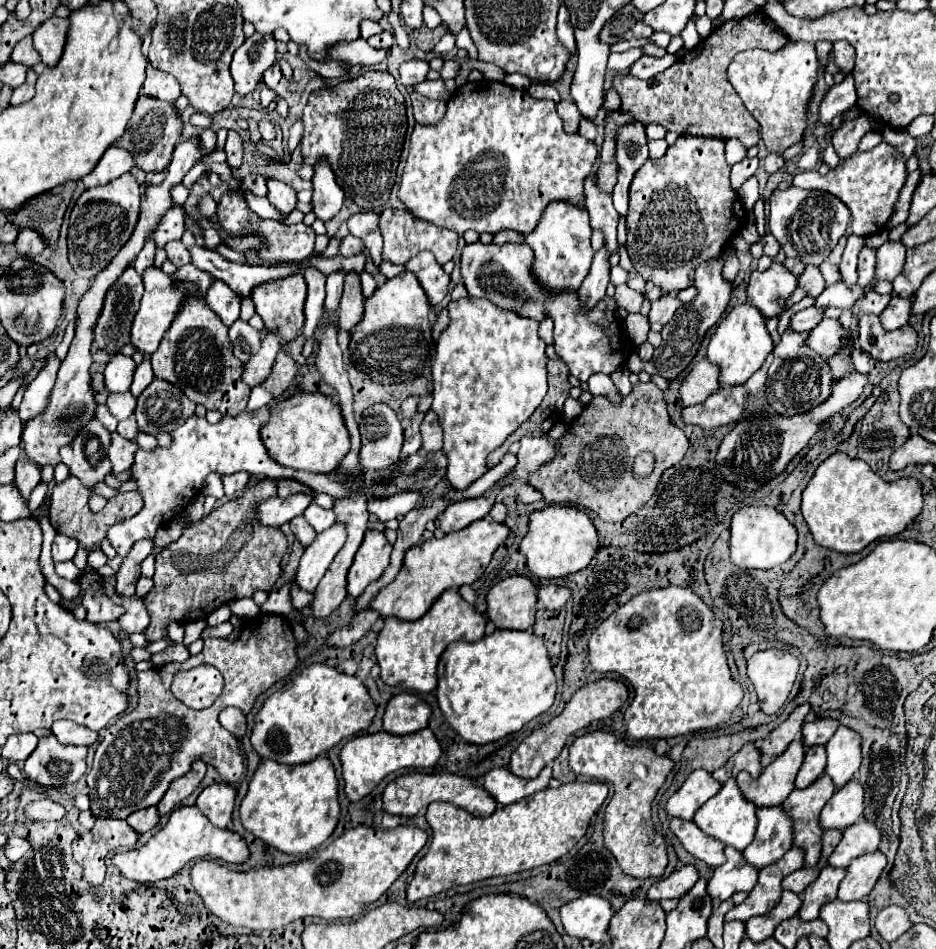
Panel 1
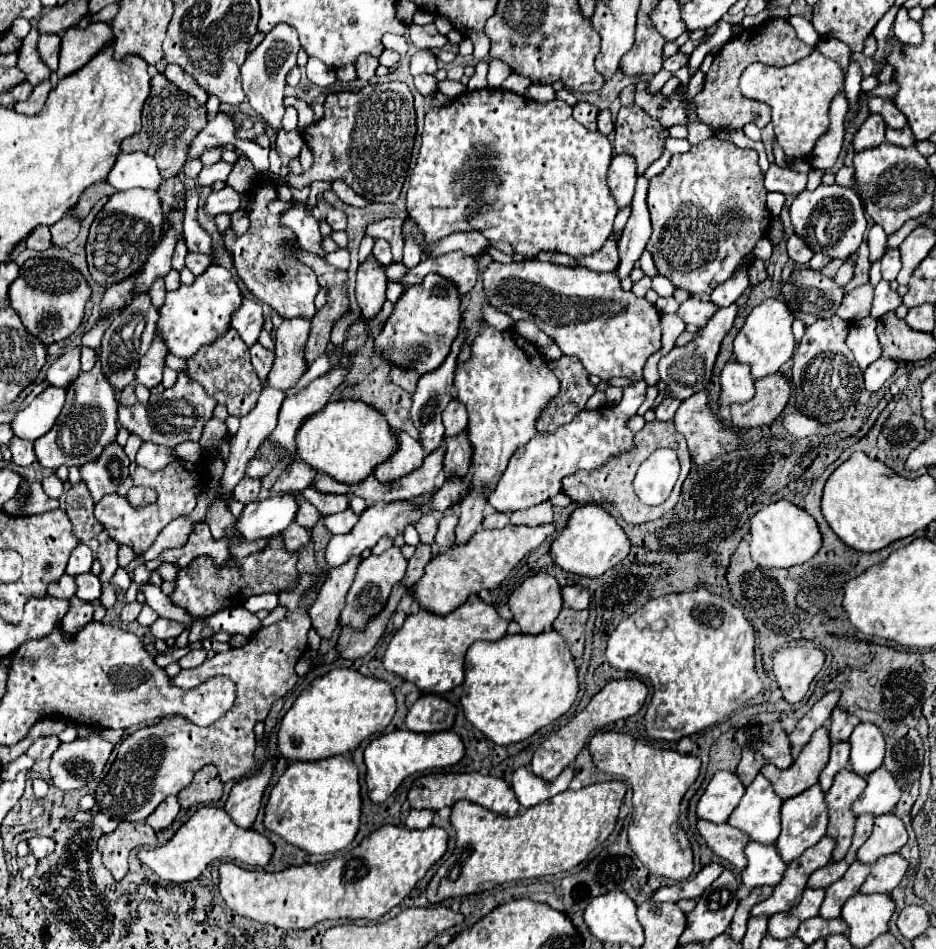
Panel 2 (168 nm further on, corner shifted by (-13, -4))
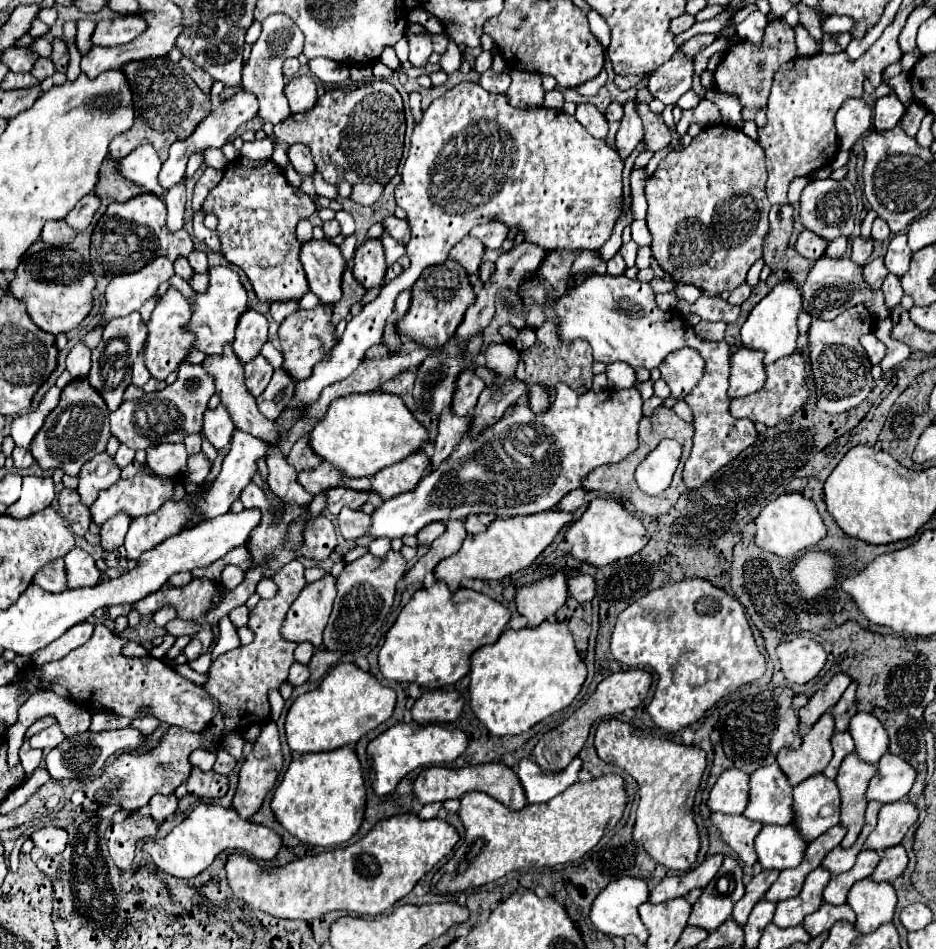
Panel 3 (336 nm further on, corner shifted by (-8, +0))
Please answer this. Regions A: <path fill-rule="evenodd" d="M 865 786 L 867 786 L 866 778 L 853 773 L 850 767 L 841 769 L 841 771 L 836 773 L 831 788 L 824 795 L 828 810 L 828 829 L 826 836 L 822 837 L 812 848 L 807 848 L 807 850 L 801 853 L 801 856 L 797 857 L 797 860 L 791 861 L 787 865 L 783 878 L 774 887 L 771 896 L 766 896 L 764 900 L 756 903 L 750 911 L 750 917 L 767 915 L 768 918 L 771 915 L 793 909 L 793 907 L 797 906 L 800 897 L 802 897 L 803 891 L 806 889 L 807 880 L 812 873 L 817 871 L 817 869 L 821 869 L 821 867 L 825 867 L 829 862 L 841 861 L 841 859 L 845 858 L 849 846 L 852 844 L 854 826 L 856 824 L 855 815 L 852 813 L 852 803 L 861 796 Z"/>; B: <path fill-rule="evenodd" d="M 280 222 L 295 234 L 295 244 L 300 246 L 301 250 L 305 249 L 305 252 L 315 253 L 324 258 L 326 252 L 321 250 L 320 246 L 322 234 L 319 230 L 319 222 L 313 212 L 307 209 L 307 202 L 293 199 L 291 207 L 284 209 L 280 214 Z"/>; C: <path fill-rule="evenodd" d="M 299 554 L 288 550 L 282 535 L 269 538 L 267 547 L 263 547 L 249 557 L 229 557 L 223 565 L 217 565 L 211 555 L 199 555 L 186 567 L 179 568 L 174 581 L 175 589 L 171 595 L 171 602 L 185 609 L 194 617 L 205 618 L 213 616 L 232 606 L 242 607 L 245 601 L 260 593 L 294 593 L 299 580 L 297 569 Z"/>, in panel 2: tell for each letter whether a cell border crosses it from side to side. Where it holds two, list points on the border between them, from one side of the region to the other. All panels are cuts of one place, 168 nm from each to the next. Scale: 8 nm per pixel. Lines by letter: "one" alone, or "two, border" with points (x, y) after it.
A: two, border (826, 836), (830, 836), (834, 843), (831, 861)
B: one
C: one

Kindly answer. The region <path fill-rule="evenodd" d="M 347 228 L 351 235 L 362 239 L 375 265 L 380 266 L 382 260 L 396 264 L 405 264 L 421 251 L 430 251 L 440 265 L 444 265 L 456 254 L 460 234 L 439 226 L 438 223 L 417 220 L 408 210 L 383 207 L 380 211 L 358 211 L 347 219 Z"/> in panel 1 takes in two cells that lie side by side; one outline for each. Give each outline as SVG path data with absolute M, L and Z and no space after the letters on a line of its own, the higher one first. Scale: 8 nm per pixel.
M383 207L380 210L379 227L383 238L383 260L405 264L421 251L430 251L440 265L444 265L456 254L460 234L439 226L438 223L417 220L408 210Z
M358 211L347 219L351 235L362 239L375 265L383 260L383 238L379 227L380 211Z

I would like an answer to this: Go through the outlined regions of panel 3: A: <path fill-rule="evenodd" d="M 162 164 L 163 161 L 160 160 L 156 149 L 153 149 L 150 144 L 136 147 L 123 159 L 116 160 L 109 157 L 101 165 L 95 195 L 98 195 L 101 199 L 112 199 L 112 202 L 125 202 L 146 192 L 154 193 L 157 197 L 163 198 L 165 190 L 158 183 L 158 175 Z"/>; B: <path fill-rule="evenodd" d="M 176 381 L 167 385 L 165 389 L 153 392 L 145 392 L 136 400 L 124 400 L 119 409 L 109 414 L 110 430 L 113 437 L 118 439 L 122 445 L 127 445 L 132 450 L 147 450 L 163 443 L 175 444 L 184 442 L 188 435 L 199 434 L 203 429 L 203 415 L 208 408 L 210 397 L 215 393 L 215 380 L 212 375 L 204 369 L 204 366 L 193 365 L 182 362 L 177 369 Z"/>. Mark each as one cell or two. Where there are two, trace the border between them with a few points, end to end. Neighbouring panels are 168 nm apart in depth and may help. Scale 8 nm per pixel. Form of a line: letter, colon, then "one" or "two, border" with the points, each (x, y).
A: two, border (117, 160), (116, 171), (147, 191)
B: one

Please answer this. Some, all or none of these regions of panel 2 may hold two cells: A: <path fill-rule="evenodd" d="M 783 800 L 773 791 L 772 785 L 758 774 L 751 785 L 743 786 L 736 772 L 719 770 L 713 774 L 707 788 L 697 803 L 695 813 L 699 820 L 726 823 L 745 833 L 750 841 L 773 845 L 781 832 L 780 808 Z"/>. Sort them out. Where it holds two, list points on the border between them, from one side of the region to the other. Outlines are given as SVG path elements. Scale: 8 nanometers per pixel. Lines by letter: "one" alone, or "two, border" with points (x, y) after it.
A: two, border (746, 787), (736, 807), (728, 815), (726, 822)

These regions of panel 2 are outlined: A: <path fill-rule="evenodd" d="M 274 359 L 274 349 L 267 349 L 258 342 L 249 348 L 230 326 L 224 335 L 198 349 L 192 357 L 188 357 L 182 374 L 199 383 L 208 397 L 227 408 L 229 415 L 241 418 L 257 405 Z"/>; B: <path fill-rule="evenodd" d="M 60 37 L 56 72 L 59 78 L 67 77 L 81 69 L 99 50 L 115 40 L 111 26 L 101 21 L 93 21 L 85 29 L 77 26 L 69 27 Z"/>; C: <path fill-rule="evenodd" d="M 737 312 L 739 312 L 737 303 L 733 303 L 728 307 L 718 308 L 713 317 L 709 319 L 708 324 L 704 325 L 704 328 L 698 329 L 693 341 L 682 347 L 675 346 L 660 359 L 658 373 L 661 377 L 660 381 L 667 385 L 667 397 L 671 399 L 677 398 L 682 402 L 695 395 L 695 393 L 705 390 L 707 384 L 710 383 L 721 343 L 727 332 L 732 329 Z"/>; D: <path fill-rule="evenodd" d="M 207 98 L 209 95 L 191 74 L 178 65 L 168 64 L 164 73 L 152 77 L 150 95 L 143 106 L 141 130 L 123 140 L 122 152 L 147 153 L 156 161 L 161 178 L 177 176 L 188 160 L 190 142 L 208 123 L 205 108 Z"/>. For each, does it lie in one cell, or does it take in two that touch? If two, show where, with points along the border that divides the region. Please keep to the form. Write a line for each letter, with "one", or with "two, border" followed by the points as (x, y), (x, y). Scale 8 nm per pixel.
A: two, border (250, 348), (250, 362), (254, 372), (264, 385)
B: one
C: one
D: two, border (162, 75), (183, 90), (204, 106)

